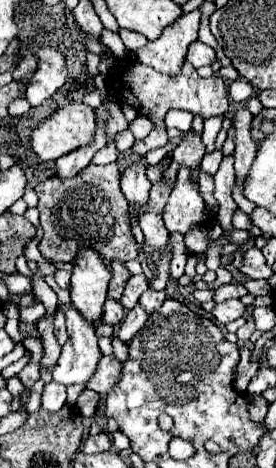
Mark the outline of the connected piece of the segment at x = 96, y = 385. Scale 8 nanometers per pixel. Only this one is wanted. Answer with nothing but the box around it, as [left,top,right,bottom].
[86,355,120,395]

